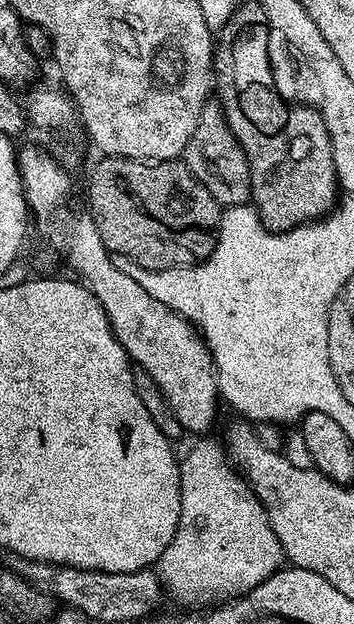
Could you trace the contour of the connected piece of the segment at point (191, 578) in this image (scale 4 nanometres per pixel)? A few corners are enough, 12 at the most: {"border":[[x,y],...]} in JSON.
{"border":[[202,442],[158,557],[186,608],[244,596],[284,562],[266,509]]}

